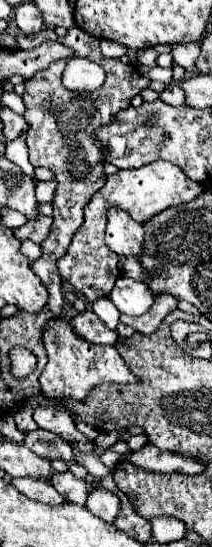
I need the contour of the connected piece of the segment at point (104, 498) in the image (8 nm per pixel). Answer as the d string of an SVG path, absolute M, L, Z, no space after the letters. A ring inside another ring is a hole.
M98 485L98 487L88 495L86 507L88 507L96 517L100 517L102 521L114 523L114 519L116 519L118 513L120 513L120 499L118 499L116 493L112 493L112 491L104 489L102 485Z

